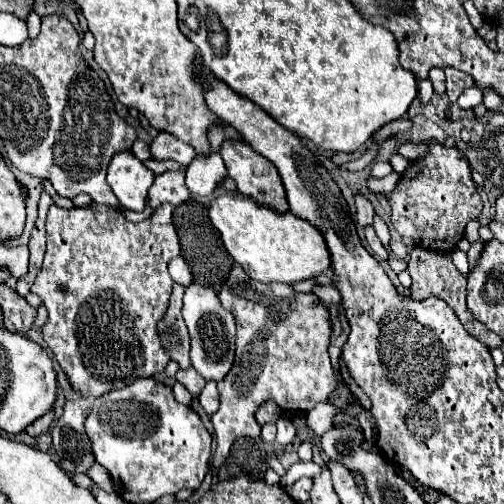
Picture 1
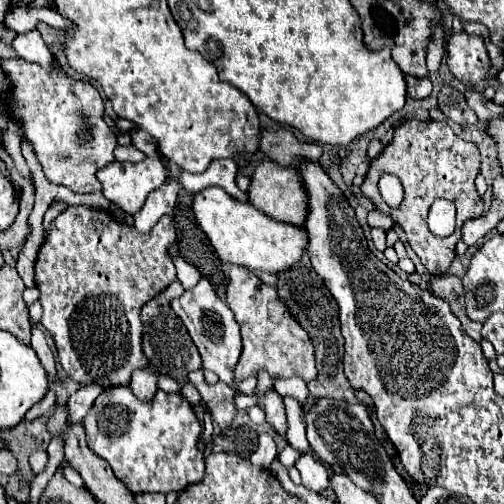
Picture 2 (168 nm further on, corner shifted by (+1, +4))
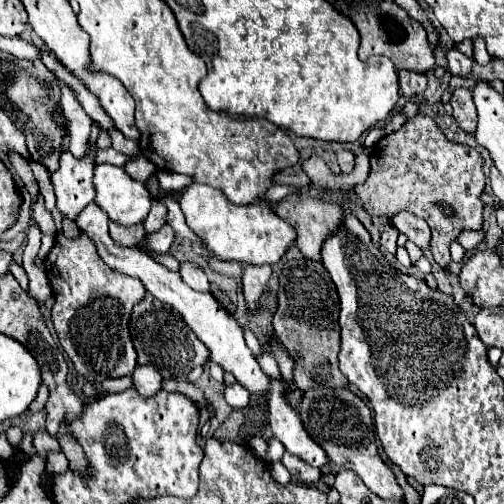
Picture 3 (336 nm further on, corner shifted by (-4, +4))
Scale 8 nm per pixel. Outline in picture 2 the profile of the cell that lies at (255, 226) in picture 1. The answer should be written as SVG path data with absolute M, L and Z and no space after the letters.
M206 187L204 191L196 193L192 211L198 227L208 235L222 263L242 265L256 271L282 273L292 269L308 247L308 233L304 227L274 221L254 209L252 203L234 199L222 187Z

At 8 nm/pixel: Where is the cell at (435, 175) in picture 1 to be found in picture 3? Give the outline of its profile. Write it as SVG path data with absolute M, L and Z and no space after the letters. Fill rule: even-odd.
M419 113L399 131L389 133L371 147L369 179L357 185L355 193L369 215L391 217L409 211L423 217L433 233L431 255L441 267L447 267L451 263L449 243L465 229L481 229L483 187L483 159L477 149L447 141L437 123ZM445 207L449 207L453 215L445 215Z

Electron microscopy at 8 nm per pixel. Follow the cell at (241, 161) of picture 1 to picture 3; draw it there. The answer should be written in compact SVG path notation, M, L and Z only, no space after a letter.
M289 195L275 213L293 225L297 231L295 245L313 261L321 261L323 243L343 223L343 209L339 205L301 195Z

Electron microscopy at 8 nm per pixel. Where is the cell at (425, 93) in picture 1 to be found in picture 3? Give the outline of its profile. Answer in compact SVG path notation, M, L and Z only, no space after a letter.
M397 71L397 77L399 77L399 91L405 97L413 97L427 87L425 75L419 75L413 71Z

